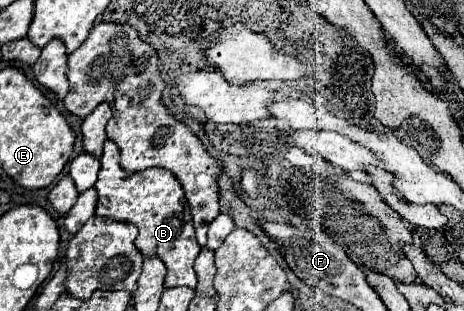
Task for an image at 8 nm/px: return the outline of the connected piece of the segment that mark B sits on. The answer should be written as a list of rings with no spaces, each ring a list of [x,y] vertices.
[[[107,140],[101,156],[101,172],[95,190],[99,196],[97,216],[135,224],[139,230],[139,236],[135,240],[137,250],[141,250],[143,256],[157,256],[163,260],[163,264],[167,266],[165,288],[187,286],[195,290],[197,276],[193,270],[193,262],[201,248],[195,240],[189,204],[185,202],[177,178],[173,178],[169,170],[157,170],[157,168],[143,170],[141,174],[125,174],[125,170],[121,170],[119,164],[119,150],[115,142]]]

